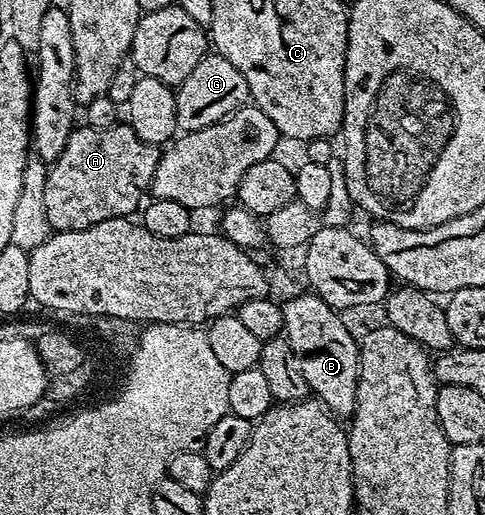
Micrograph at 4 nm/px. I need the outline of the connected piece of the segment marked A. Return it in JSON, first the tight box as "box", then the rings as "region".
{"box":[43,123,161,233],"region":[[[118,123],[106,129],[96,129],[86,124],[74,128],[71,139],[67,139],[67,147],[63,147],[63,155],[48,166],[47,187],[43,187],[43,207],[47,210],[50,230],[59,233],[83,231],[107,219],[136,214],[150,192],[160,158],[161,149],[151,143],[143,143],[143,139],[135,135],[128,123]]]}

